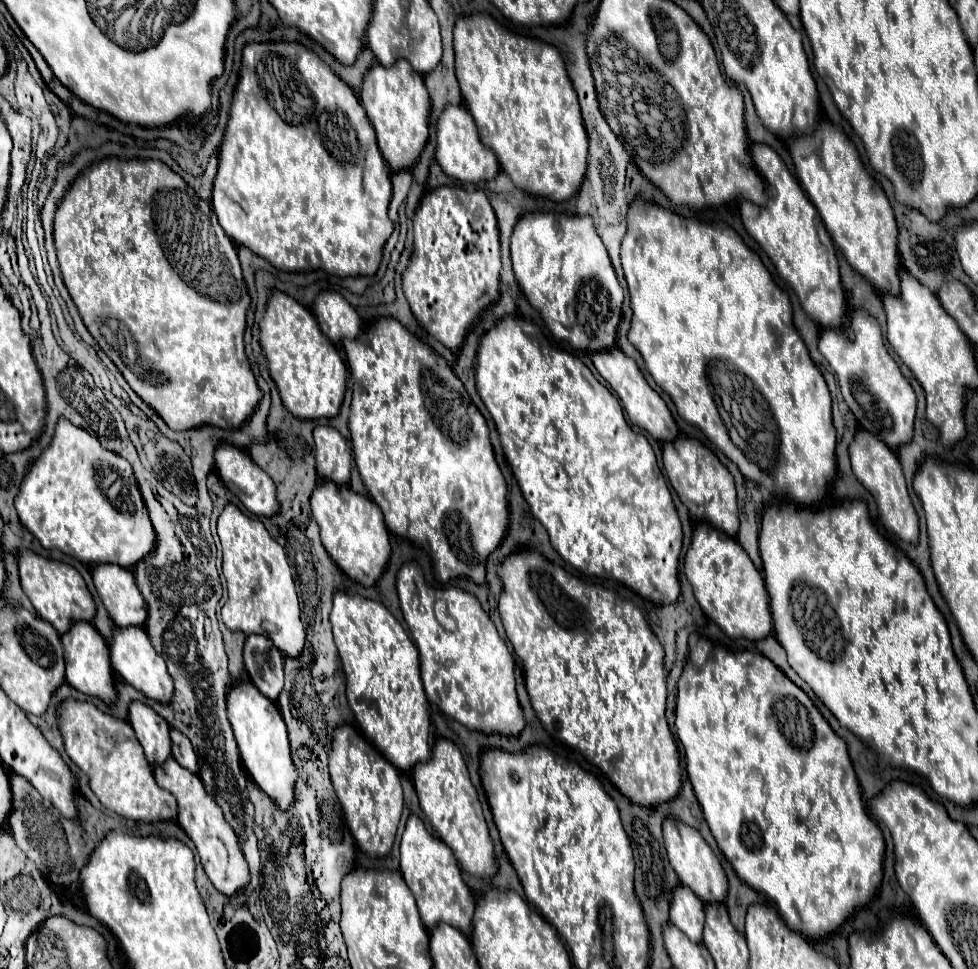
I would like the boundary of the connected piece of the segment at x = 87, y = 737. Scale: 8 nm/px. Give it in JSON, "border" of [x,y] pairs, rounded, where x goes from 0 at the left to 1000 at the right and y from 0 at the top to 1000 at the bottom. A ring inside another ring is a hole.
{"border":[[[70,721],[61,730],[61,754],[67,777],[90,800],[92,814],[106,833],[119,837],[125,843],[149,849],[180,847],[180,825],[157,806],[155,794],[147,783],[145,771],[139,765],[133,746],[104,736],[94,725]]]}

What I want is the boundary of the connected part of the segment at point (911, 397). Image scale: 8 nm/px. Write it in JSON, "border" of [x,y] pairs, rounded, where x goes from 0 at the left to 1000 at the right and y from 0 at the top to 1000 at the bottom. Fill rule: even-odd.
{"border":[[[871,321],[865,331],[873,342],[873,350],[869,352],[863,344],[853,342],[853,340],[845,340],[838,344],[838,354],[836,354],[838,364],[845,368],[845,373],[853,381],[857,395],[859,395],[861,410],[863,410],[865,418],[869,420],[869,424],[873,426],[873,430],[877,432],[879,441],[888,443],[888,447],[892,447],[894,451],[900,451],[900,455],[904,455],[910,463],[926,459],[935,449],[935,426],[937,426],[935,401],[928,395],[928,391],[920,385],[920,379],[916,377],[916,373],[906,362],[904,352],[902,352],[902,342],[896,333],[896,329],[890,327],[885,321]]]}

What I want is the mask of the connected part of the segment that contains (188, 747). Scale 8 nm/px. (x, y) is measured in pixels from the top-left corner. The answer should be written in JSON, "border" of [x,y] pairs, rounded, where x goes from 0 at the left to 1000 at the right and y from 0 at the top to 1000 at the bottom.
{"border":[[[176,752],[174,754],[174,761],[176,761],[176,781],[192,796],[196,798],[202,798],[202,783],[200,783],[200,777],[198,777],[198,771],[196,767],[192,765],[192,761],[188,761],[184,754]]]}

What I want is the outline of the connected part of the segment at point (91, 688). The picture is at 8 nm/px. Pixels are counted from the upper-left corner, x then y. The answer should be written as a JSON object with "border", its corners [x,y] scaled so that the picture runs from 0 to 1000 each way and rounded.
{"border":[[[78,641],[72,647],[72,651],[63,655],[63,664],[65,664],[65,680],[67,680],[67,703],[82,715],[100,719],[108,728],[115,728],[115,723],[119,723],[119,709],[115,699],[115,686],[110,682],[110,666],[104,659],[104,655],[98,651],[98,647],[90,641]]]}

